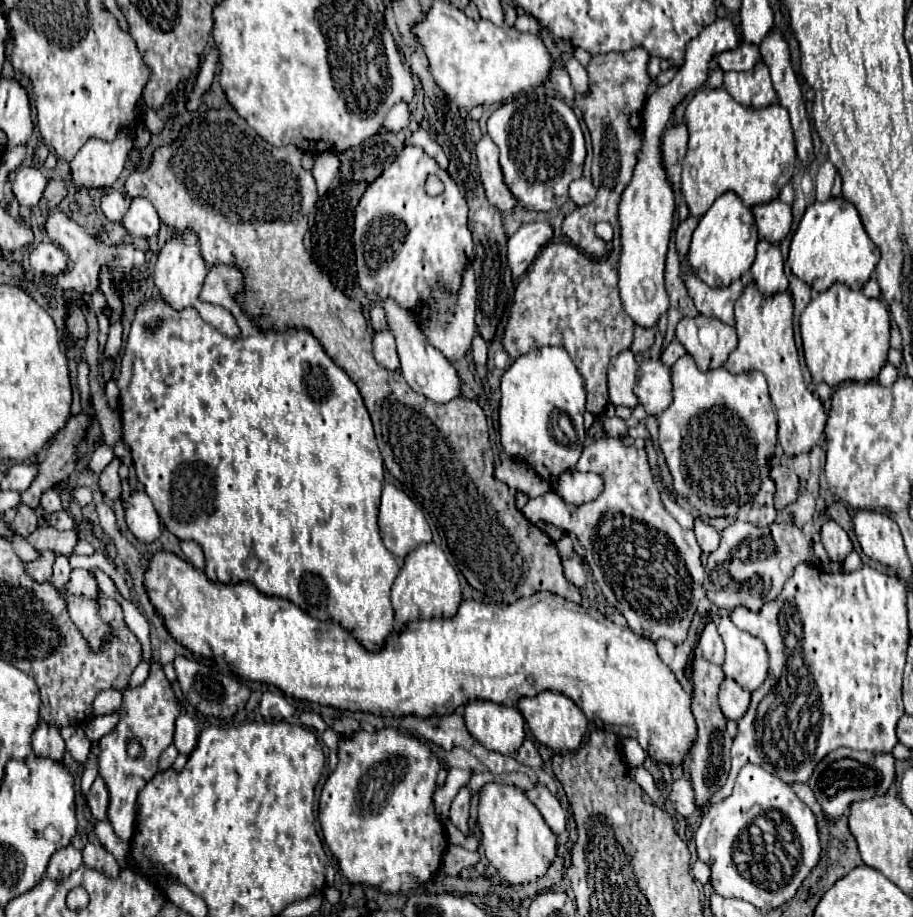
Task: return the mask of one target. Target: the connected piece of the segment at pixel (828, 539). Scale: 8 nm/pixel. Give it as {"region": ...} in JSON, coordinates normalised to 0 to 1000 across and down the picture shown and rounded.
{"region":[[[906,567],[899,574],[899,591],[912,613],[923,613],[928,604],[934,600],[934,593],[928,580],[915,567]]]}

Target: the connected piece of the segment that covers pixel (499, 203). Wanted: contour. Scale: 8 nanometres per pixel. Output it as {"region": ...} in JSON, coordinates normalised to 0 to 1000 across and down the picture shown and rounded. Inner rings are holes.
{"region":[[[531,146],[522,155],[522,177],[525,177],[525,190],[527,190],[527,201],[531,205],[531,214],[536,222],[547,227],[549,231],[562,231],[568,222],[566,216],[553,205],[553,194],[549,188],[547,179],[547,161],[540,157],[540,153]]]}

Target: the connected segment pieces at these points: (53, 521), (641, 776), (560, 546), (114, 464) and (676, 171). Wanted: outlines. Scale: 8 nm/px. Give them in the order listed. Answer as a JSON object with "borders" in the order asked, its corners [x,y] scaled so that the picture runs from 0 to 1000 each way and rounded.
{"borders":[[[[71,557],[60,558],[55,562],[54,573],[58,574],[65,579],[69,579],[71,577],[79,577],[82,573],[80,568],[78,568],[77,564]]],[[[702,835],[702,838],[691,838],[691,846],[700,853],[700,857],[702,857],[720,877],[726,877],[726,875],[728,875],[726,866],[720,862],[720,855],[717,855],[715,846],[713,846],[704,835]]],[[[619,583],[614,589],[609,591],[610,599],[616,611],[623,610],[628,606],[628,592],[623,583]]],[[[124,499],[124,502],[115,508],[115,513],[111,515],[111,519],[108,519],[111,537],[113,537],[119,545],[130,545],[130,541],[133,541],[133,521],[130,521],[130,517],[128,517],[130,506],[133,506],[130,499]]],[[[739,135],[731,140],[726,146],[726,174],[735,201],[744,201],[746,196],[746,179],[752,166],[752,153],[755,144],[750,135]]]]}

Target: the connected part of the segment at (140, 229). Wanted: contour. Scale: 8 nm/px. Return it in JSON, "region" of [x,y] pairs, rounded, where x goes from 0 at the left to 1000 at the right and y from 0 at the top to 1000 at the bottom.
{"region":[[[146,216],[141,229],[133,240],[143,260],[165,260],[174,253],[174,233],[159,216]]]}

